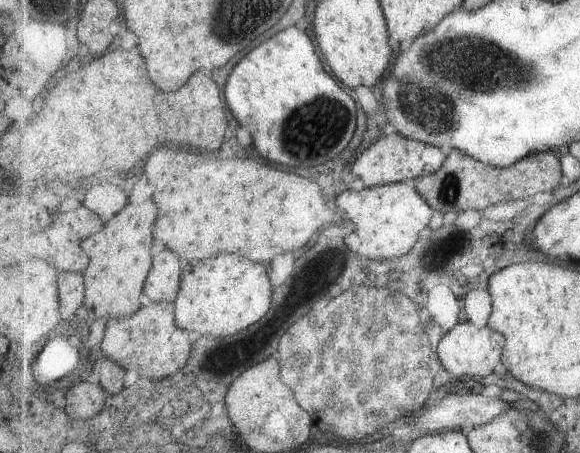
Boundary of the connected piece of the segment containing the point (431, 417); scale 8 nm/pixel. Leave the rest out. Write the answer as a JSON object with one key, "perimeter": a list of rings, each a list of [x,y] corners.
{"perimeter":[[[447,395],[434,406],[423,407],[415,425],[428,433],[446,430],[468,431],[487,425],[511,405],[503,399],[475,395]]]}

